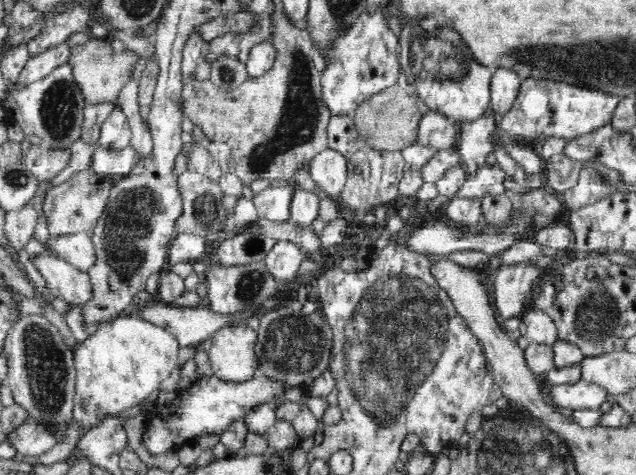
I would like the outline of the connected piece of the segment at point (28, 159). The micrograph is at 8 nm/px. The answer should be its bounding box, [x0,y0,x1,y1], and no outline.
[23,145,71,183]

